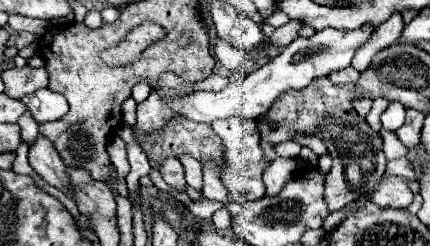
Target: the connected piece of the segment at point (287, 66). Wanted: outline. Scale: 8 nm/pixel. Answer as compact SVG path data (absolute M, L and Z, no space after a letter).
M362 27L356 31L342 31L342 29L322 29L316 31L312 37L298 37L294 39L286 49L282 49L274 59L264 63L260 69L252 71L250 75L232 81L228 87L224 87L218 93L192 93L190 97L184 97L180 101L174 101L174 111L200 123L212 123L216 119L226 119L234 115L242 115L246 119L258 119L262 117L270 105L280 97L282 93L290 89L304 89L318 77L328 77L332 71L344 69L350 65L352 55L360 43L364 43L372 27Z

